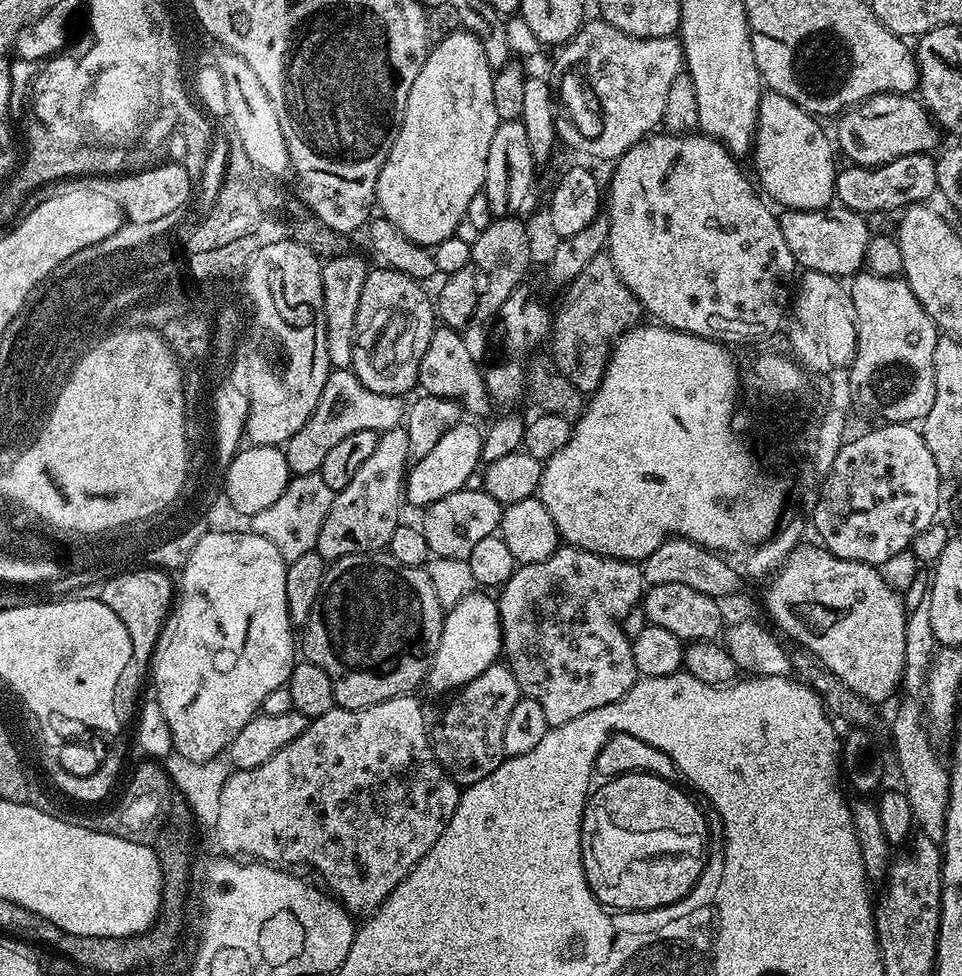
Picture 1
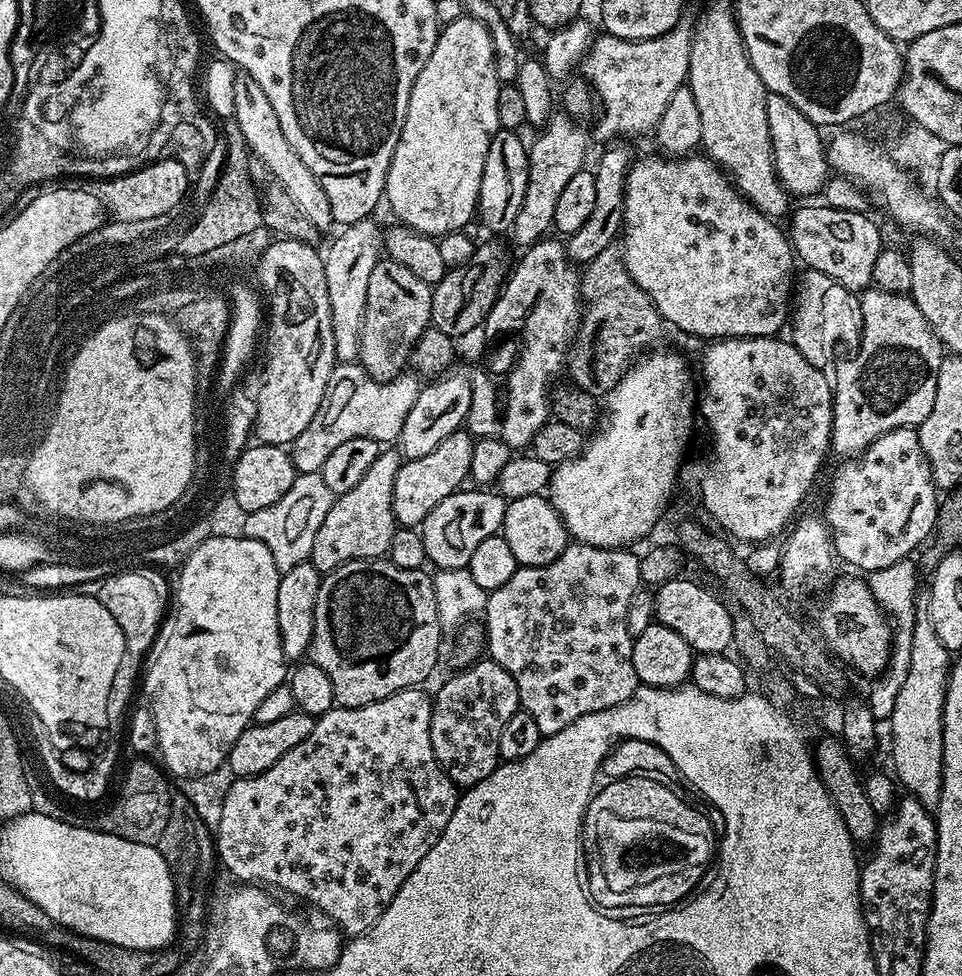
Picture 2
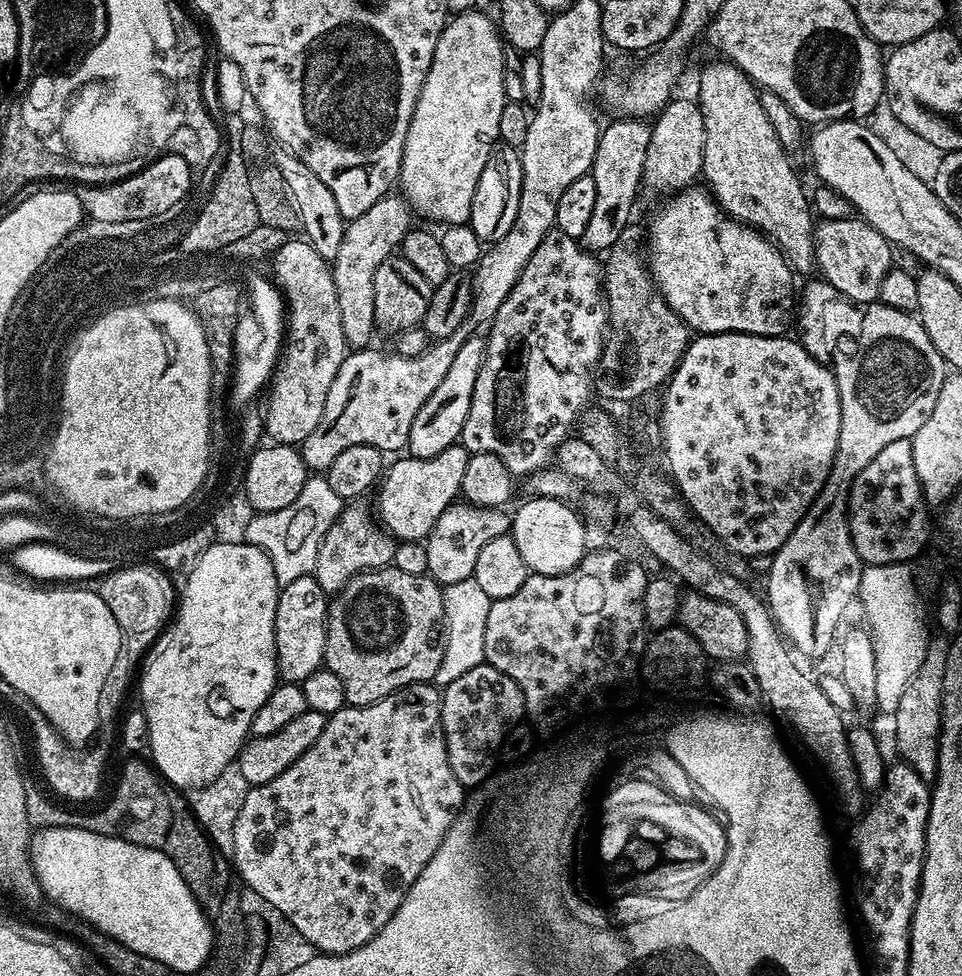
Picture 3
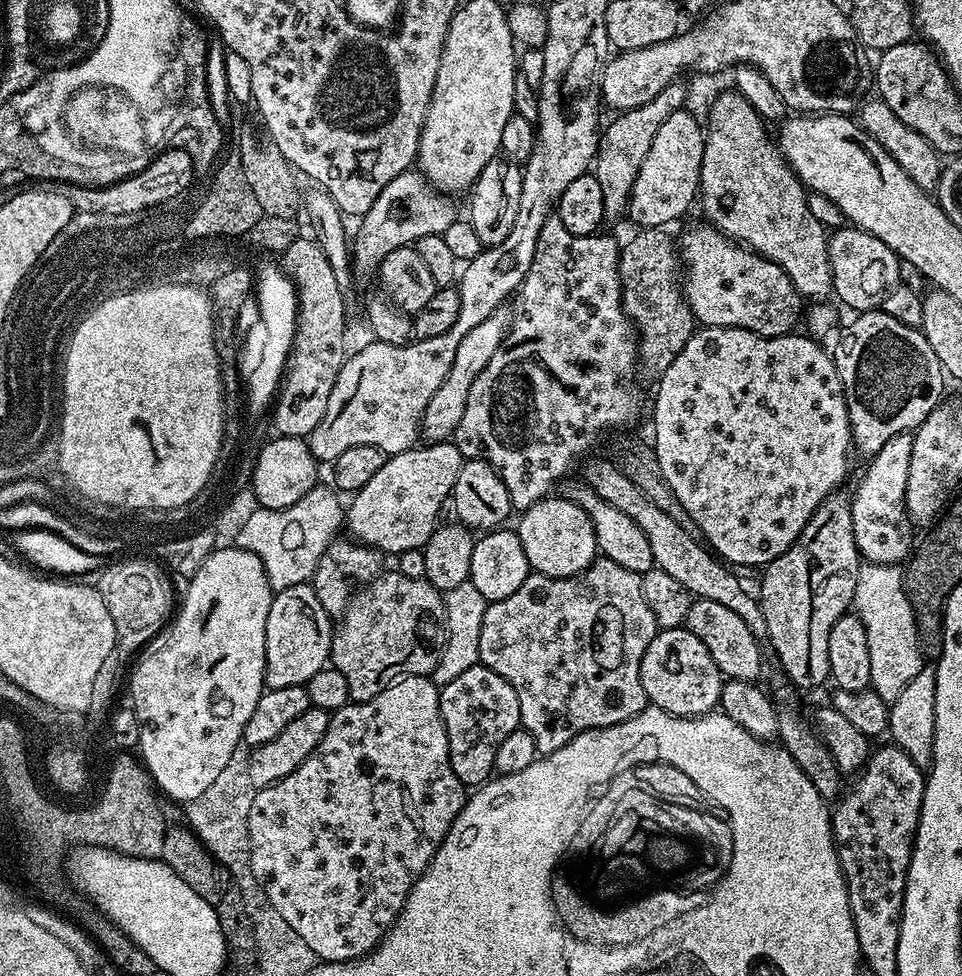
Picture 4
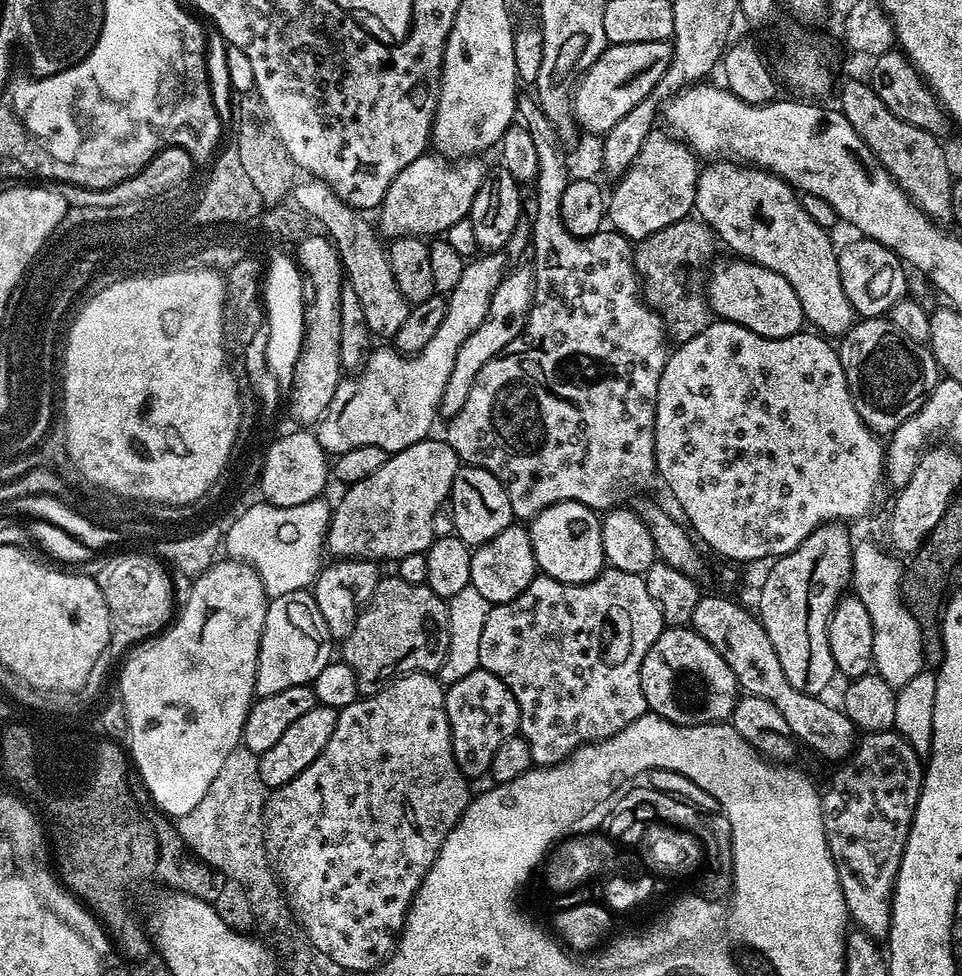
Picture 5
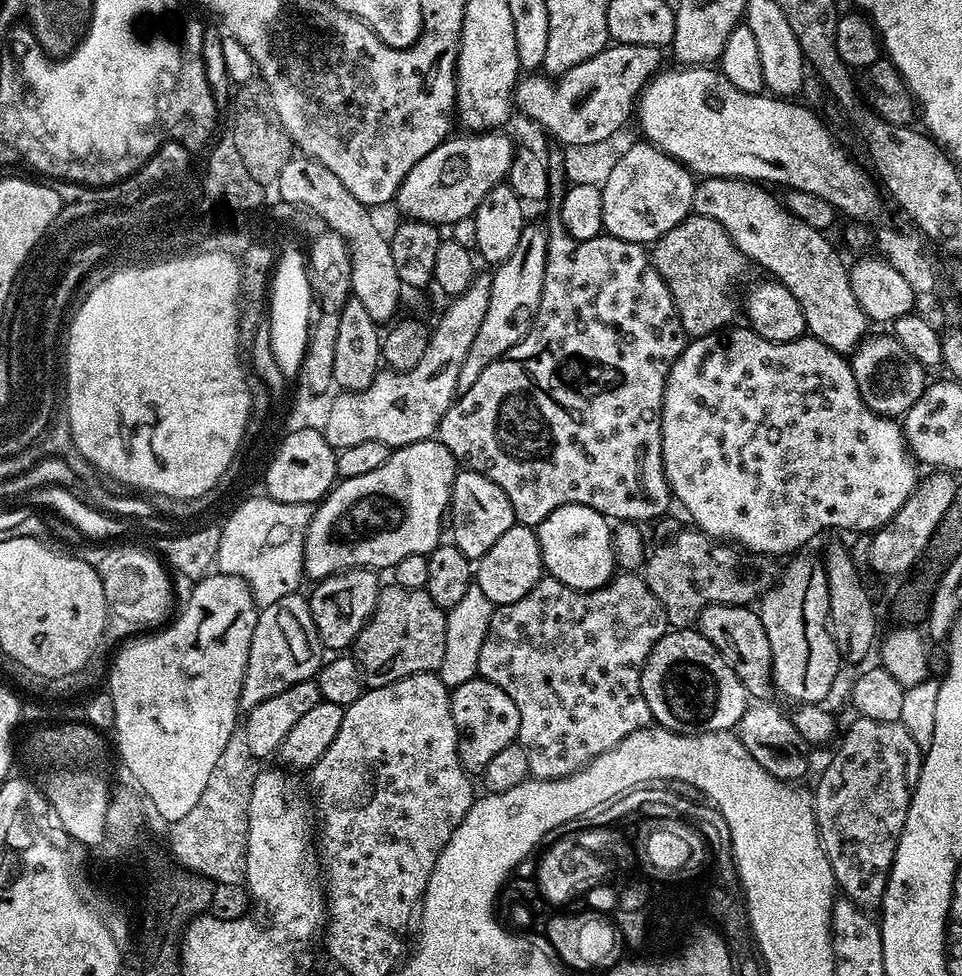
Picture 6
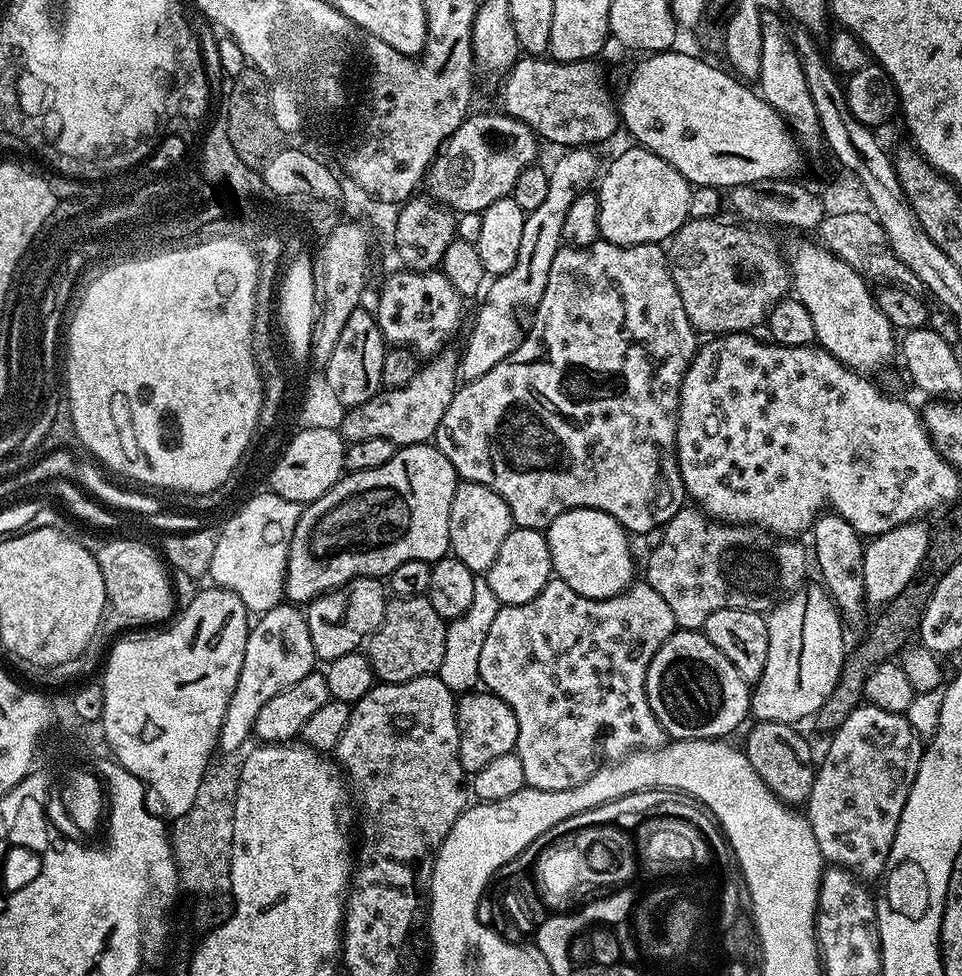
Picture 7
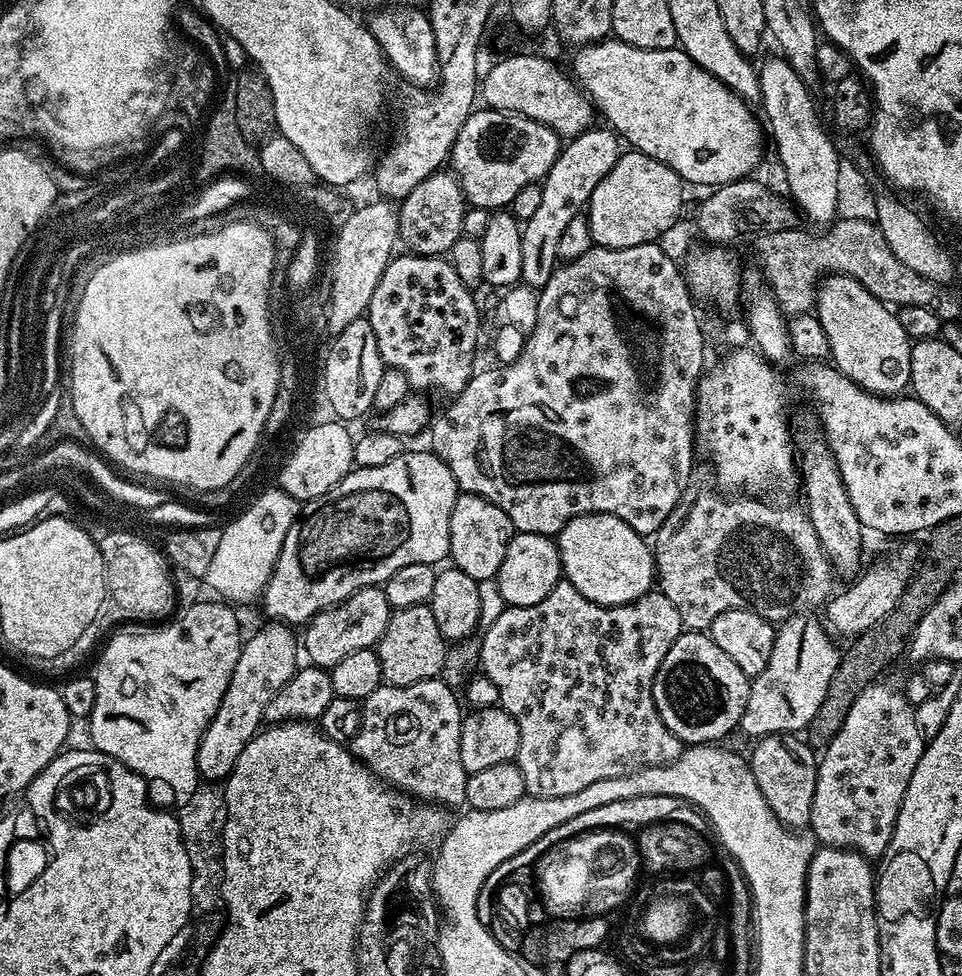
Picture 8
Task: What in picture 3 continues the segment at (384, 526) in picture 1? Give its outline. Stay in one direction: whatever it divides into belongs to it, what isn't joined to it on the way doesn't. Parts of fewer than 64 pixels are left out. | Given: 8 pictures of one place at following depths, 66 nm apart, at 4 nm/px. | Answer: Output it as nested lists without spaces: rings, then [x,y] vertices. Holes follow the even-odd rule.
[[[352,502],[341,507],[340,517],[330,526],[330,530],[326,530],[318,546],[314,575],[325,594],[333,591],[332,580],[340,580],[340,568],[343,564],[348,565],[353,573],[358,573],[367,572],[369,568],[386,568],[392,563],[397,541],[377,523],[373,509],[369,505],[368,509],[362,503]],[[351,516],[356,516],[356,528],[352,525]]]

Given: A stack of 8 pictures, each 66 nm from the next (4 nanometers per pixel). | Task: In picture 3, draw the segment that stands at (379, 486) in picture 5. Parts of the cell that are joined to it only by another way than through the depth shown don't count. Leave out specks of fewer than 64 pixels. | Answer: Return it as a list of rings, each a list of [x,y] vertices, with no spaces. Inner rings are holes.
[[[454,443],[446,450],[442,450],[442,454],[434,454],[434,458],[414,458],[413,456],[405,455],[403,457],[404,460],[396,460],[393,464],[391,461],[383,473],[382,483],[378,488],[378,491],[380,490],[380,497],[377,498],[376,504],[374,503],[379,523],[397,541],[423,541],[427,538],[434,522],[442,514],[442,510],[446,510],[460,496],[462,474],[466,474],[466,462],[469,455],[470,453],[459,443]]]

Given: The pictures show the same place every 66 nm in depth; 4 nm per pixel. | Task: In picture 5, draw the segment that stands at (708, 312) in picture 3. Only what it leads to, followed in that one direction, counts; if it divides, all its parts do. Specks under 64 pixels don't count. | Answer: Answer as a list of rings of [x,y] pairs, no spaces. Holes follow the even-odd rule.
[[[717,259],[714,267],[706,276],[706,295],[713,317],[729,320],[738,326],[746,326],[746,330],[754,330],[754,334],[762,334],[766,338],[786,338],[805,327],[802,302],[798,302],[798,294],[794,294],[794,286],[790,286],[790,282],[786,282],[786,278],[782,278],[782,274],[778,274],[761,264],[755,264],[753,260],[728,259],[732,260]]]

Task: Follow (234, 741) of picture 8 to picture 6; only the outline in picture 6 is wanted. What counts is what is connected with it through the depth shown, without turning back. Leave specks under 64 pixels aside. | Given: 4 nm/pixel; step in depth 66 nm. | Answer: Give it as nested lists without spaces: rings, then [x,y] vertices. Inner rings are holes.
[[[303,595],[278,598],[278,602],[260,608],[254,638],[250,638],[248,669],[244,672],[240,691],[241,709],[253,708],[258,702],[266,702],[266,698],[274,698],[274,694],[282,694],[282,690],[294,686],[294,682],[313,679],[325,656],[326,649],[318,638],[314,614]]]

